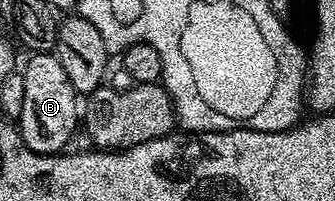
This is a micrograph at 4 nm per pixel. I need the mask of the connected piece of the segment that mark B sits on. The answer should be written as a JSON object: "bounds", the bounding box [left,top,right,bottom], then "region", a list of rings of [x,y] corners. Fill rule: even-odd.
{"bounds":[17,52,81,153],"region":[[[54,52],[31,53],[27,66],[21,69],[25,83],[25,103],[21,107],[21,115],[17,119],[19,137],[29,147],[31,153],[61,153],[68,148],[71,136],[81,125],[81,101],[77,96],[73,83],[69,83],[69,75],[65,75],[65,67],[61,67]]]}

